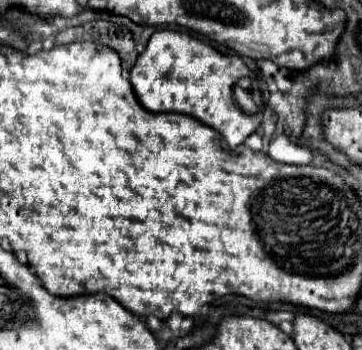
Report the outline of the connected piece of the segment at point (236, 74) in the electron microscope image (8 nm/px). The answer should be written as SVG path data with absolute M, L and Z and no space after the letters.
M171 29L151 35L147 49L131 69L131 85L145 109L191 115L219 131L231 149L239 147L261 125L267 107L265 81L241 57L221 55L211 45Z

